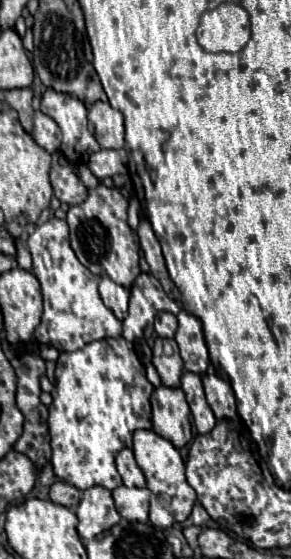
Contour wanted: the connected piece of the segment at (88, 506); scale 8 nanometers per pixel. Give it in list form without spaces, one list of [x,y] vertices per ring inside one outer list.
[[[100,485],[90,487],[82,493],[82,501],[78,505],[78,533],[84,541],[94,539],[98,533],[110,529],[120,521],[120,515],[114,507],[112,493]]]

